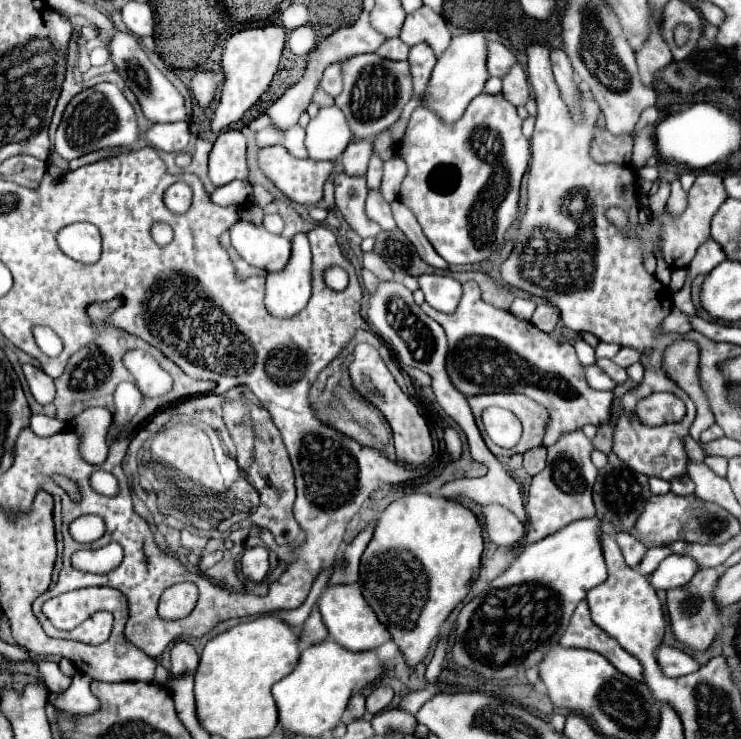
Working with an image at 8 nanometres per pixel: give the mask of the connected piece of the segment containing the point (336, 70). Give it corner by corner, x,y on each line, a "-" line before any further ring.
339,61
339,63
333,63
331,67
327,67
327,71
323,73
323,79
321,79
321,89
325,89
329,95
337,97
341,91
343,91
343,67
345,61

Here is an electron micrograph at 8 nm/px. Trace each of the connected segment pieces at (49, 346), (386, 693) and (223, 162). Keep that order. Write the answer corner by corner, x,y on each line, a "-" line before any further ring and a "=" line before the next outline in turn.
36,326
33,328
34,339
46,355
56,357
63,349
61,339
50,328
45,326
=
379,685
369,697
367,697
367,711
371,715
381,713
383,709
387,709
393,701
393,689
389,685
=
229,129
219,133
209,155
209,179
217,187
227,185
235,179
249,183
247,139
241,131

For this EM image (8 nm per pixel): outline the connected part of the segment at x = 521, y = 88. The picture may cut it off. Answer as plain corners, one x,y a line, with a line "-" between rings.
513,65
513,69
503,77
503,97
507,101
511,101
513,105
525,105
531,97
531,91
529,91
529,81
527,81
527,75
525,71
521,69
521,65

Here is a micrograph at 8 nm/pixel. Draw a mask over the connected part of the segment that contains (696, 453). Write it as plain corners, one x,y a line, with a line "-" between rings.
690,436
685,437
685,449
690,459
693,461
702,462
705,459
705,455
698,442
693,440

